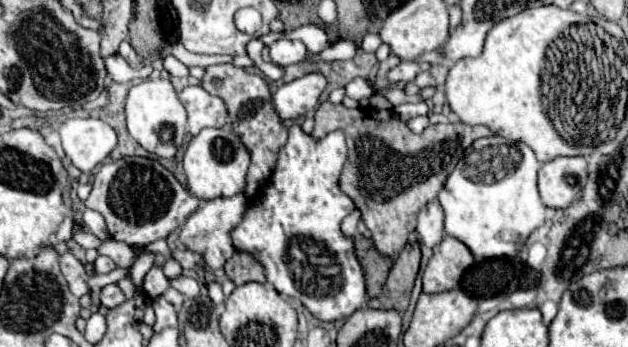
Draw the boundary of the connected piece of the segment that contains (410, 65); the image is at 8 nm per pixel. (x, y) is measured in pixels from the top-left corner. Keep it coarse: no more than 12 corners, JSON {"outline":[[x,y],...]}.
{"outline":[[401,62],[387,72],[389,82],[413,82],[417,62]]}

